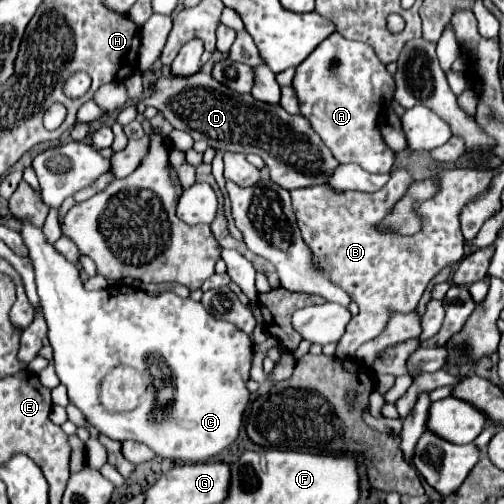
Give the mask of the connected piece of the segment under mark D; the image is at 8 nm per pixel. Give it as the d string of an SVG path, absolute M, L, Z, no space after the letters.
M206 71L190 77L158 79L158 91L146 99L146 105L162 111L174 129L186 131L194 141L206 141L220 151L260 155L270 171L270 179L286 191L326 185L328 175L340 165L302 115L288 115L280 105L258 103L252 95L238 95Z

